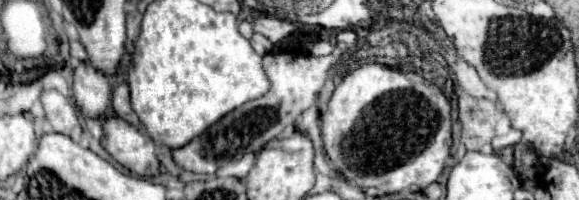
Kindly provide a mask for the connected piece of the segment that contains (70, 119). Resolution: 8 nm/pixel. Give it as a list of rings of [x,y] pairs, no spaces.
[[[54,89],[44,91],[42,93],[42,105],[46,111],[46,119],[50,121],[50,125],[56,133],[62,133],[74,141],[80,141],[82,127],[80,127],[76,109],[72,107],[72,103],[64,95],[60,95]]]

